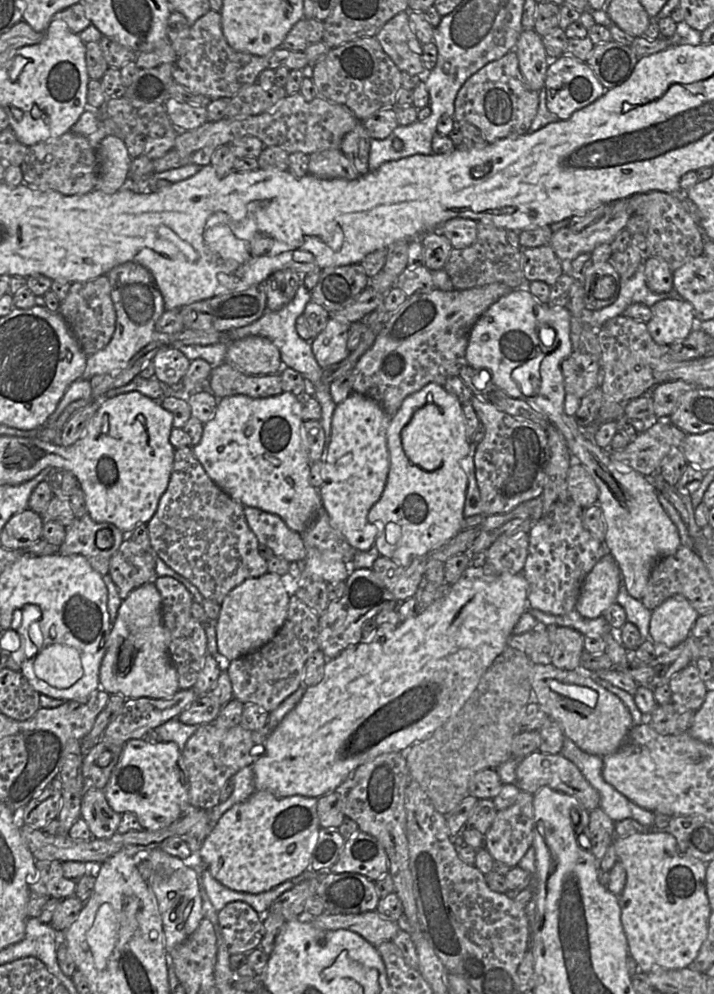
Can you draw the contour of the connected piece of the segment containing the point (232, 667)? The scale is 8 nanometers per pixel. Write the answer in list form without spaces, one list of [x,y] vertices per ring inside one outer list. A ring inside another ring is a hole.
[[[290,596],[286,620],[274,638],[257,650],[230,662],[227,668],[233,697],[243,704],[253,703],[264,708],[268,713],[275,710],[301,684],[304,667],[311,654],[319,649],[319,616],[298,597]]]

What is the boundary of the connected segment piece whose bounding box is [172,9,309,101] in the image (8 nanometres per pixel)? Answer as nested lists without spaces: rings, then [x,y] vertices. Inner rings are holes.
[[[212,9],[190,27],[188,37],[182,41],[176,54],[177,59],[172,70],[174,81],[211,101],[219,98],[231,99],[243,87],[256,83],[260,73],[266,69],[276,70],[284,66],[289,70],[302,70],[309,65],[304,52],[276,48],[265,56],[257,56],[234,50],[223,35],[220,13]]]

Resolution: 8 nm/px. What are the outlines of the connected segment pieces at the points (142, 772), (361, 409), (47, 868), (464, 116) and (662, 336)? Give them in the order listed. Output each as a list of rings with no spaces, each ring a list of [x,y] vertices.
[[[143,738],[127,741],[103,792],[115,812],[135,814],[141,826],[149,831],[169,826],[186,815],[186,808],[191,806],[188,773],[175,742],[150,743]]]
[[[352,393],[338,404],[332,417],[331,441],[323,468],[324,483],[319,494],[331,526],[360,551],[369,550],[377,538],[377,528],[368,521],[367,514],[380,499],[389,472],[387,430],[390,421],[391,417],[378,402],[358,393]]]
[[[36,860],[35,867],[37,881],[30,886],[30,892],[60,900],[74,896],[77,880],[64,877],[62,862],[57,860]]]
[[[513,50],[500,59],[489,62],[466,80],[457,93],[453,118],[456,122],[474,125],[485,140],[492,143],[528,133],[538,103],[539,92],[531,90],[525,83],[517,53]]]
[[[666,299],[651,307],[652,317],[646,324],[652,339],[662,346],[681,343],[696,326],[694,309],[685,300]]]

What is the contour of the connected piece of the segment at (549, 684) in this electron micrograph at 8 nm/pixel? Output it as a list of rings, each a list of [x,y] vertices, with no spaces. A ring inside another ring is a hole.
[[[534,663],[529,681],[533,699],[561,726],[566,738],[589,754],[604,757],[614,753],[634,726],[631,713],[623,701],[584,673],[562,670],[551,663]]]

